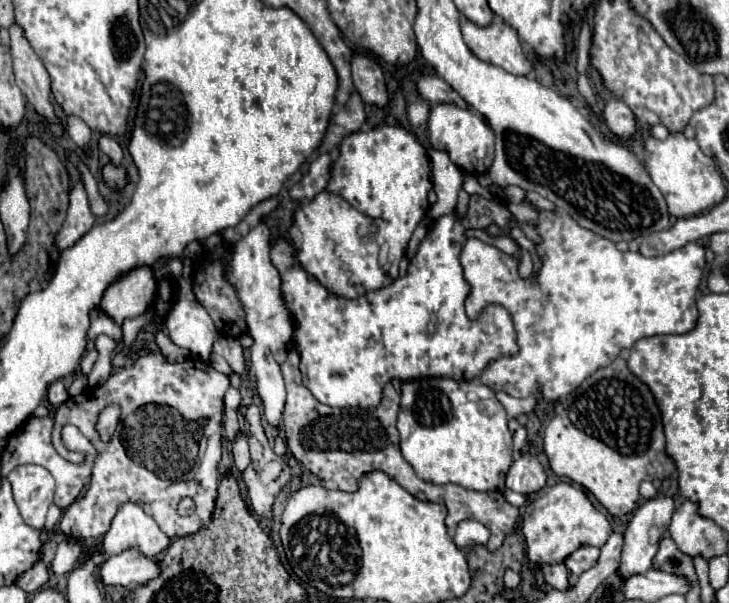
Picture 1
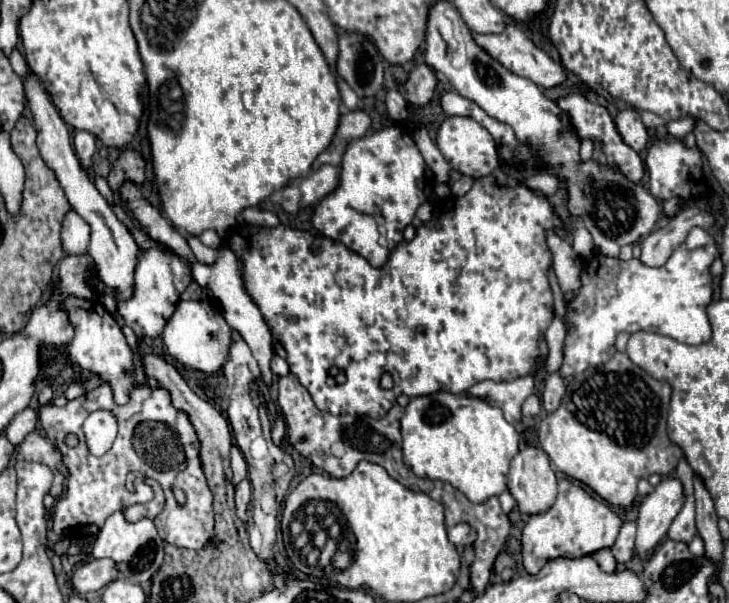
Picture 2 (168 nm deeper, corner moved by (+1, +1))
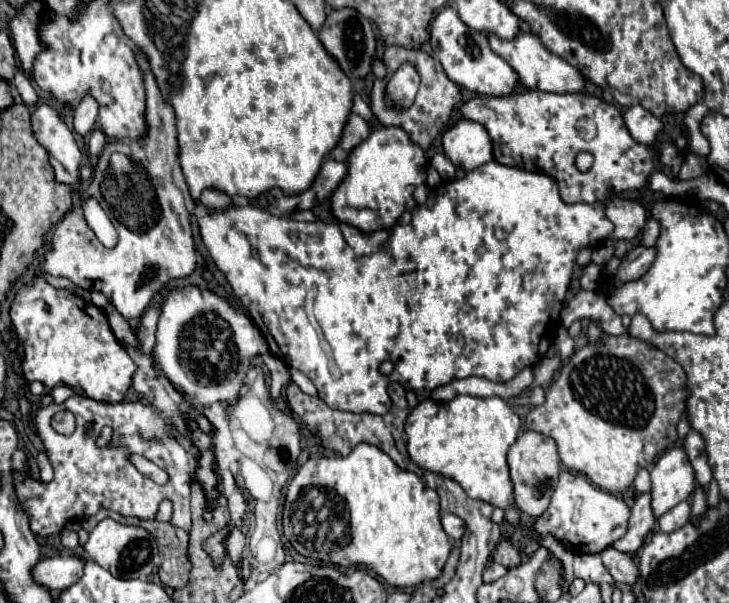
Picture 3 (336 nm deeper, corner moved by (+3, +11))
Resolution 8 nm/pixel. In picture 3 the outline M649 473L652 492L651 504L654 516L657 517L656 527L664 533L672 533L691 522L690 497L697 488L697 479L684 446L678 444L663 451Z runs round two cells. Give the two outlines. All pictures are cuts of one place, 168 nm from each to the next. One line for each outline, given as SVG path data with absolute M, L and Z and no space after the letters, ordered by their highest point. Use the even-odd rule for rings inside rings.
M681 444L667 448L657 458L651 478L652 509L657 518L682 501L690 501L697 488L694 468Z
M682 501L657 518L656 527L664 533L672 533L688 522L691 522L691 504L690 501Z

